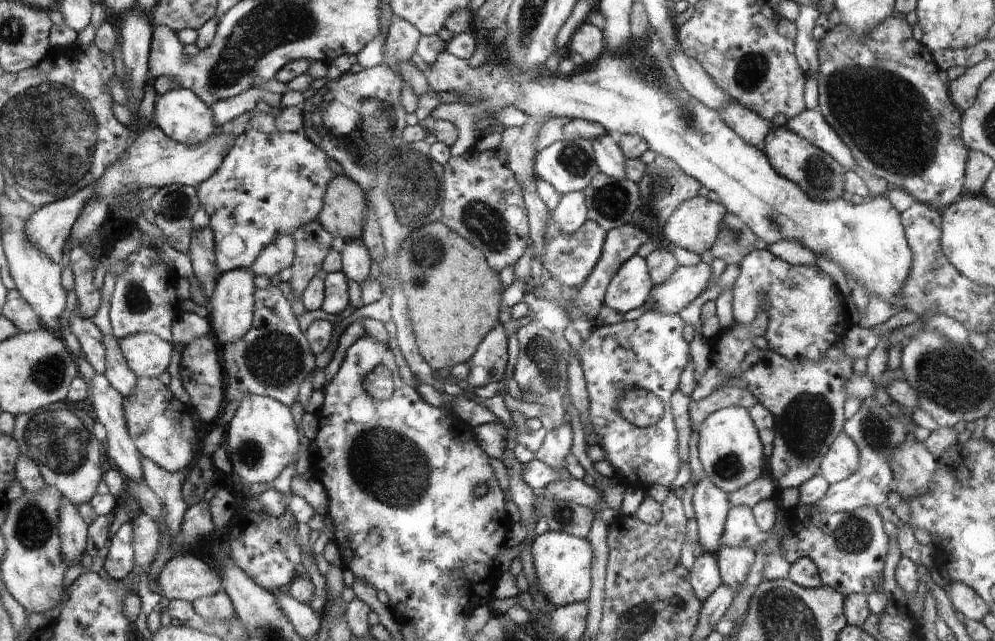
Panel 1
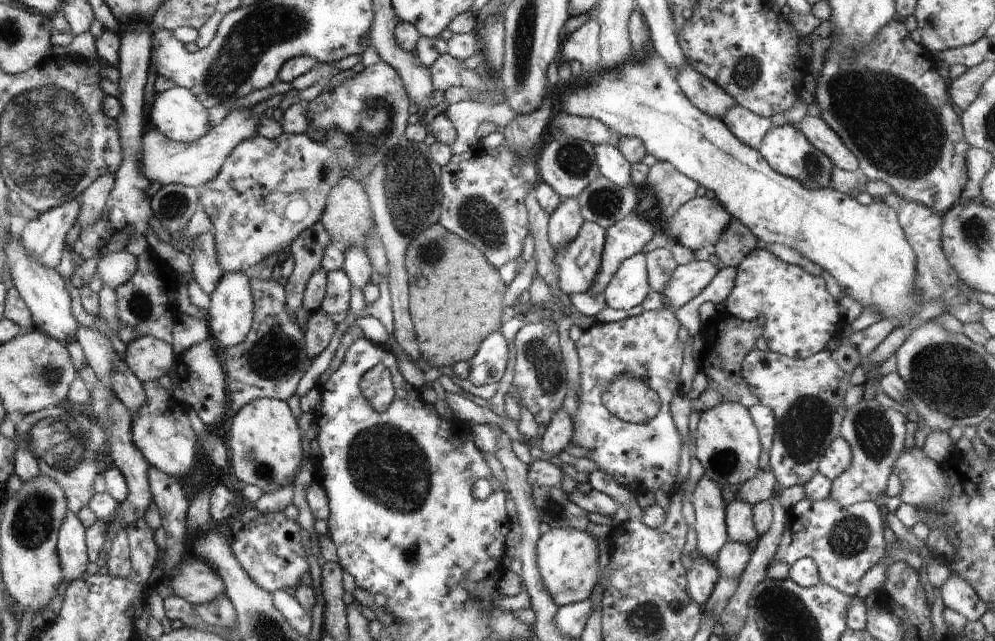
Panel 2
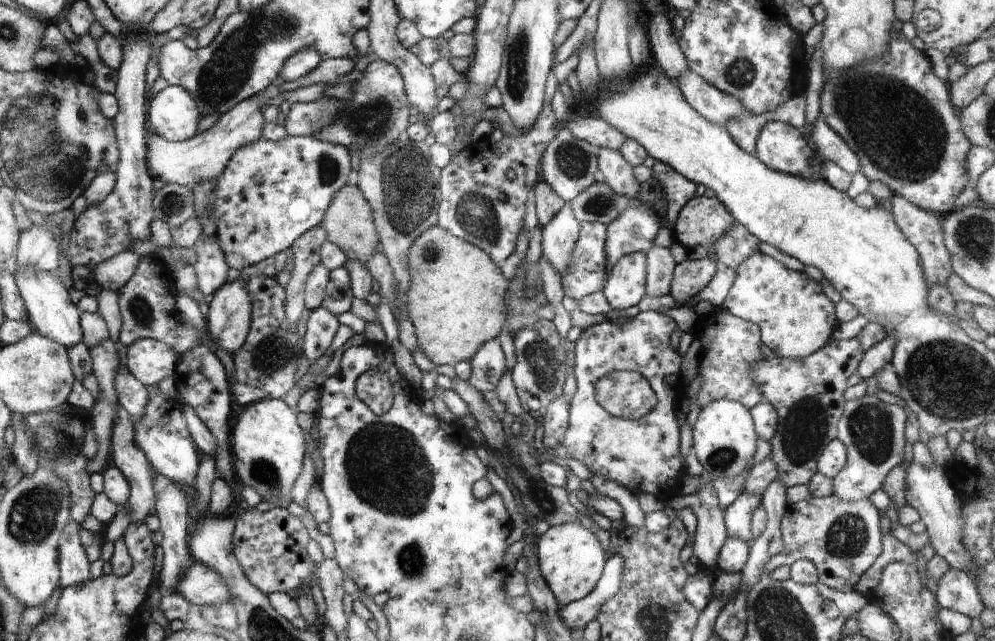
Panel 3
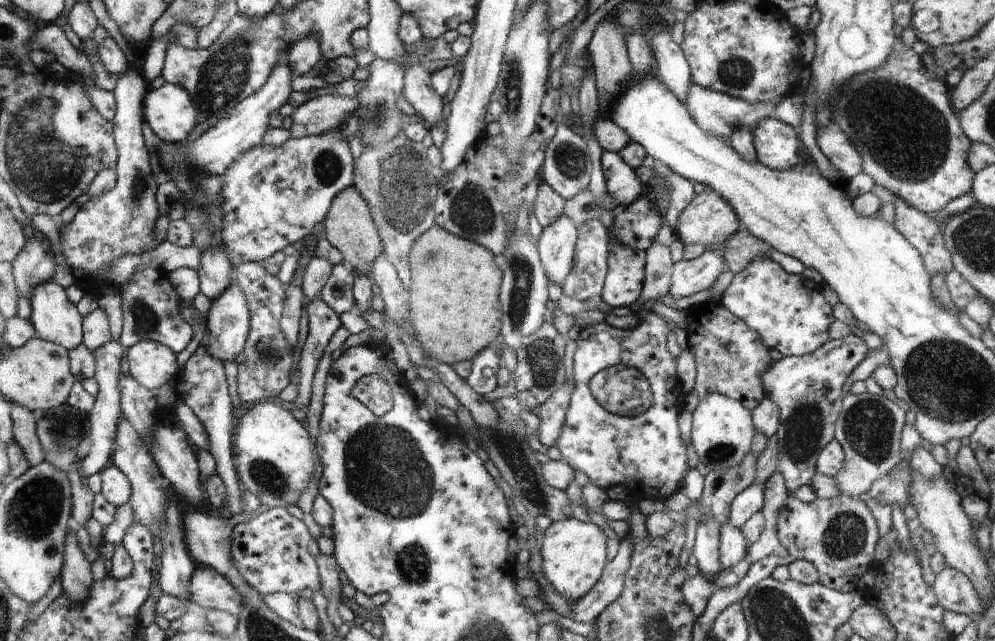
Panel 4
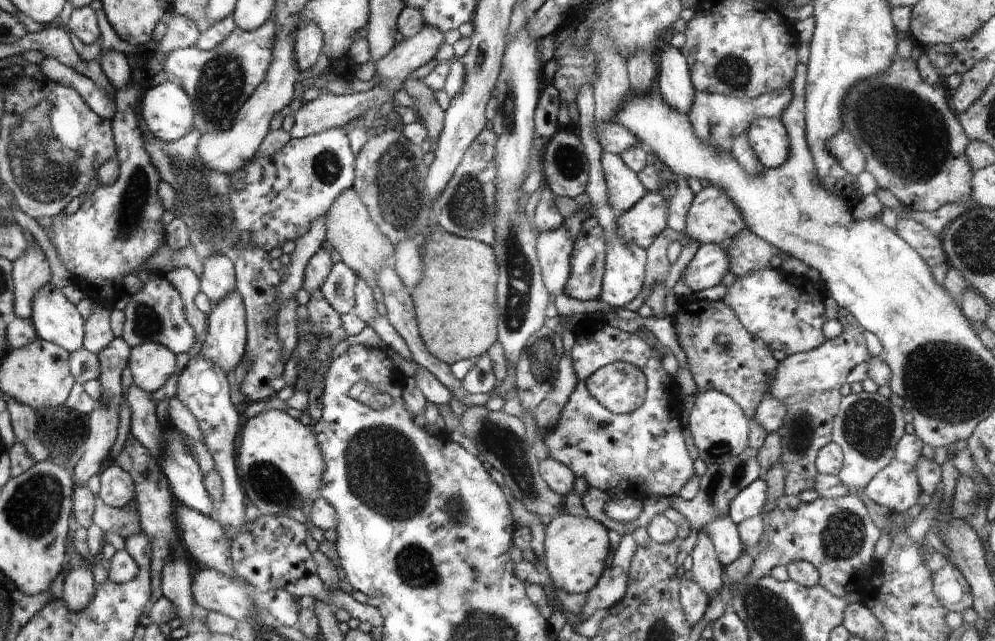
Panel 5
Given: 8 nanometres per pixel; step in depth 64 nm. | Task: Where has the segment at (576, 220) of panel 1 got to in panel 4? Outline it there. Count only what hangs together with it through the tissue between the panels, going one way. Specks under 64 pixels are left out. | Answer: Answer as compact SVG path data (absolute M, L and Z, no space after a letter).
M562 213L553 223L543 228L537 251L548 281L562 284L571 271L577 227L577 223Z

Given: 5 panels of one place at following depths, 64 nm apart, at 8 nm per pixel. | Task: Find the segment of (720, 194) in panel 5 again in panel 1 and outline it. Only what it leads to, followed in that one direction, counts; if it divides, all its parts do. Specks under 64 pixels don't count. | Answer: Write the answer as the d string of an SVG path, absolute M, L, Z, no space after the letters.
M696 195L678 205L678 208L665 221L660 236L668 247L680 247L697 255L704 254L716 242L726 213L726 207L722 203Z

